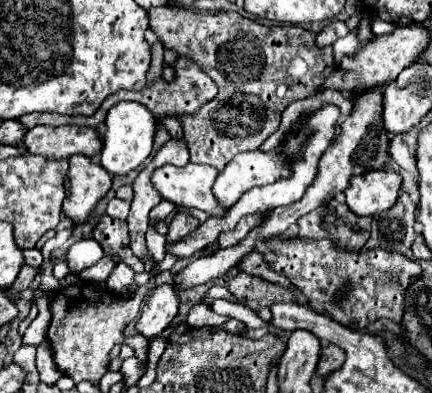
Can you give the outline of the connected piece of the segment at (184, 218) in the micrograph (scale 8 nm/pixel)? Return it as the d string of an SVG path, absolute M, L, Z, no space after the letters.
M177 212L175 218L169 224L169 234L167 234L167 242L177 242L181 238L185 238L187 234L191 234L195 228L199 226L199 220L189 214L189 212Z

